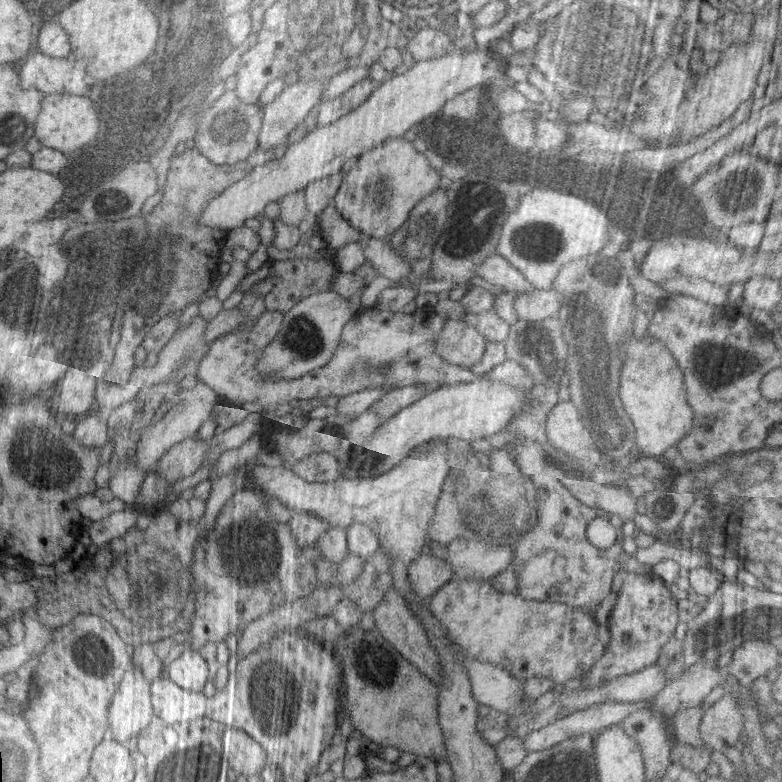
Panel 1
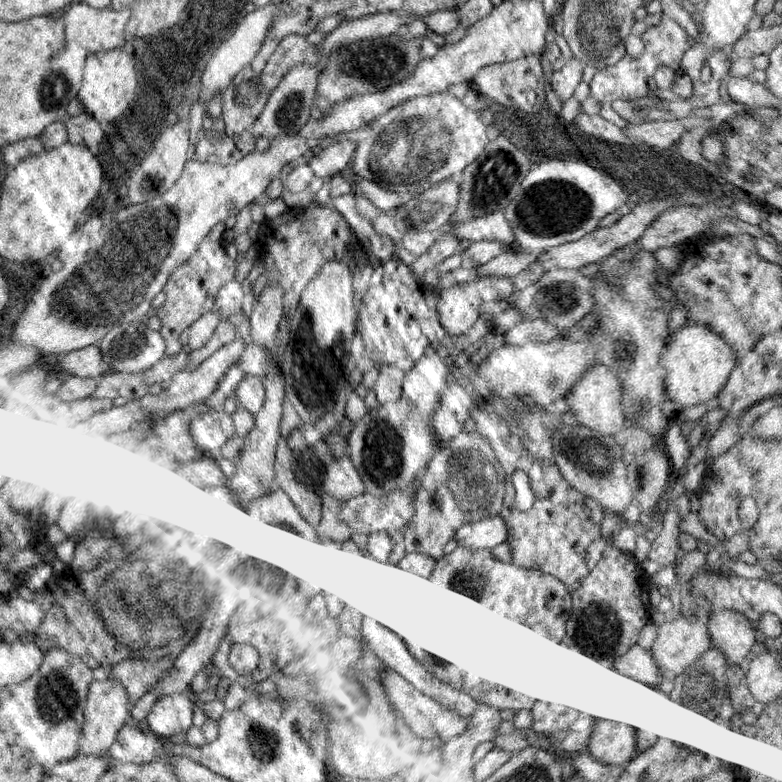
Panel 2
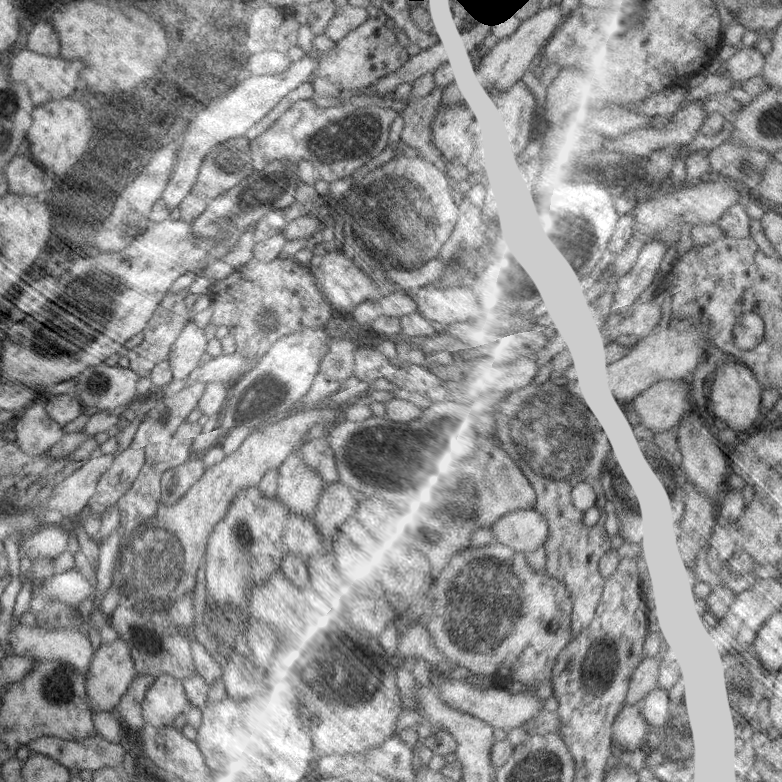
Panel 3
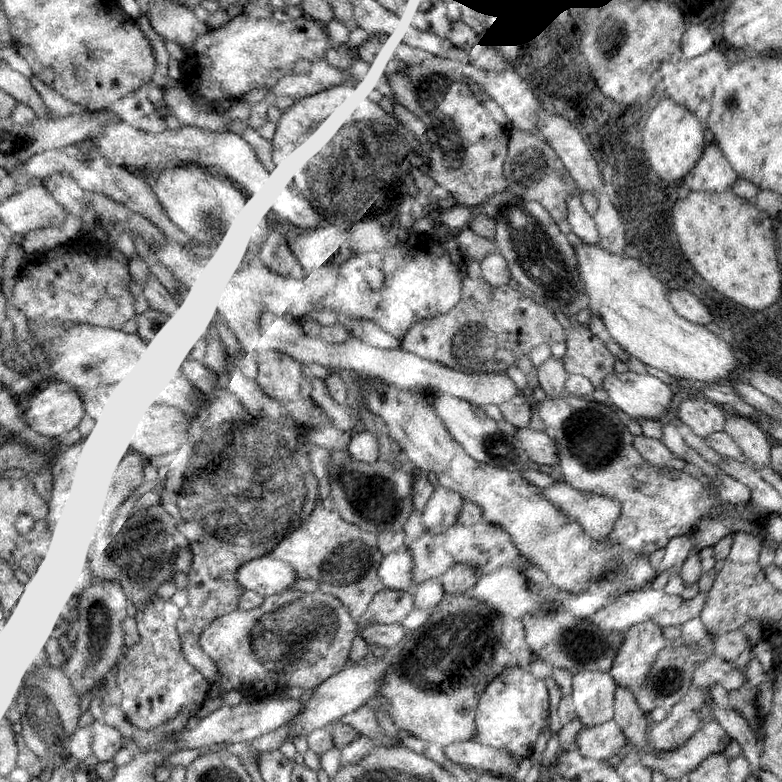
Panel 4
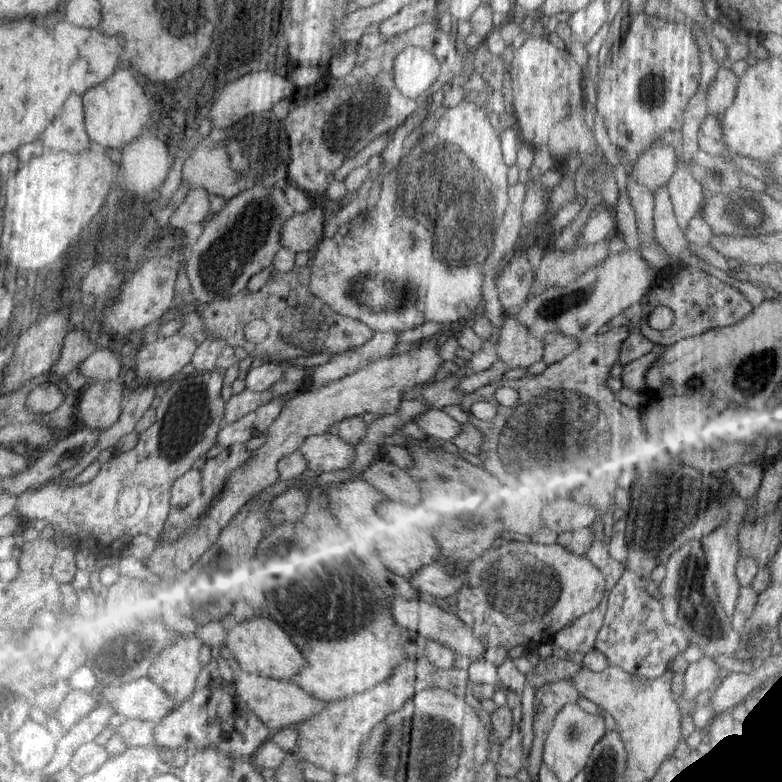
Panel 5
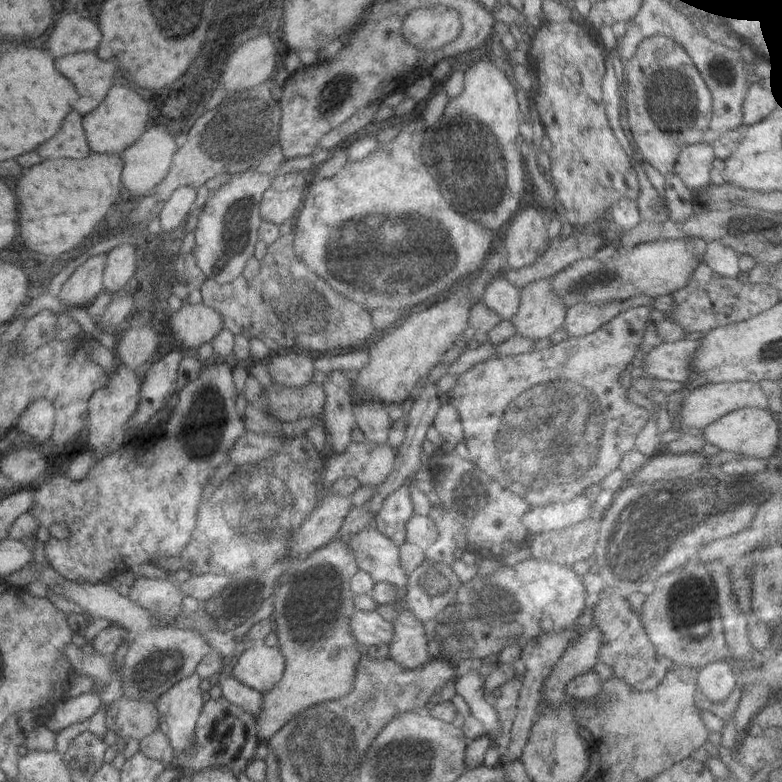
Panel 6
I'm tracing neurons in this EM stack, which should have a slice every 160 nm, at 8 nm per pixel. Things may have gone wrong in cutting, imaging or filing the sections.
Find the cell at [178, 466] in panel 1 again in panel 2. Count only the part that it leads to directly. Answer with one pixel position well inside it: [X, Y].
[210, 428]

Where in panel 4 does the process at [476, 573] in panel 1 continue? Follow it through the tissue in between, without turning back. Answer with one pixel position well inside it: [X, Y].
[264, 576]

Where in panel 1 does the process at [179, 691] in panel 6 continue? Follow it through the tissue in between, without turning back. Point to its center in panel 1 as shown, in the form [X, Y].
[191, 672]

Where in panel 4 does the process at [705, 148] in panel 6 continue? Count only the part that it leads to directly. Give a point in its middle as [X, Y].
[126, 145]

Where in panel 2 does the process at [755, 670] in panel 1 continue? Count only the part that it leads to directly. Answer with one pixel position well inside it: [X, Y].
[733, 635]

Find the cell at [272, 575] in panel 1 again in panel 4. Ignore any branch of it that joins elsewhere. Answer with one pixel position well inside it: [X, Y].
[432, 557]

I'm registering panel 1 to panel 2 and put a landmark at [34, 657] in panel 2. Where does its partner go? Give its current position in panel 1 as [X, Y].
[78, 629]

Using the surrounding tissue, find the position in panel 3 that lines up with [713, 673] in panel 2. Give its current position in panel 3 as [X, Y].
[733, 699]

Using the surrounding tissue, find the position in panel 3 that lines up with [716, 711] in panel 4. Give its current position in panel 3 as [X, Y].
[35, 702]

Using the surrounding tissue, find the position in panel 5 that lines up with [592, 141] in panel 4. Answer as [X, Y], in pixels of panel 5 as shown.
[196, 114]

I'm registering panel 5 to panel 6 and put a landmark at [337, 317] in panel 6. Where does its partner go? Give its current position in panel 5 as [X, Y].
[338, 338]

